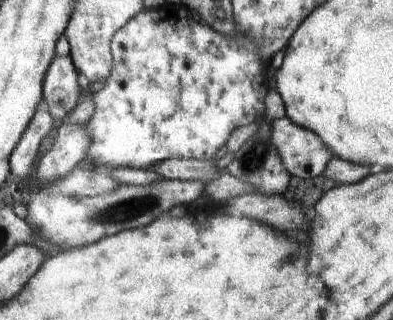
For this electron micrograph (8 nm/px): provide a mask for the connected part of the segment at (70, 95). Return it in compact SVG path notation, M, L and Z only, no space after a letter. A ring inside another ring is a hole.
M56 56L49 65L43 81L43 96L53 119L63 121L75 108L82 94L77 78L78 70L70 56Z

